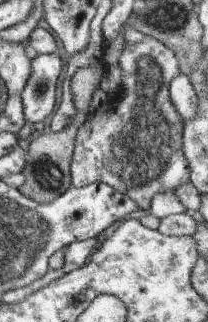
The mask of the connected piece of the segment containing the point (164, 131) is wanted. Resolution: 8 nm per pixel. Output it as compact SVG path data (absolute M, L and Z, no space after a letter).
M145 36L144 40L136 45L129 45L122 42L120 56L115 62L121 71L121 86L119 90L115 91L116 94L113 97L108 98L108 105L101 113L89 118L89 120L77 129L76 137L74 138L72 161L70 162L70 181L72 182L72 186L77 188L86 187L91 183L95 183L97 186L100 186L100 183L107 183L107 186L111 186L113 190L119 191L119 194L124 194L127 195L127 198L132 198L138 204L139 209L148 209L150 200L154 194L163 191L176 191L182 184L190 182L190 168L182 145L182 132L184 131L185 120L176 111L169 94L170 82L174 76L181 74L180 64L176 58L176 54L171 49L168 49L167 46L160 43L157 39L149 36Z

